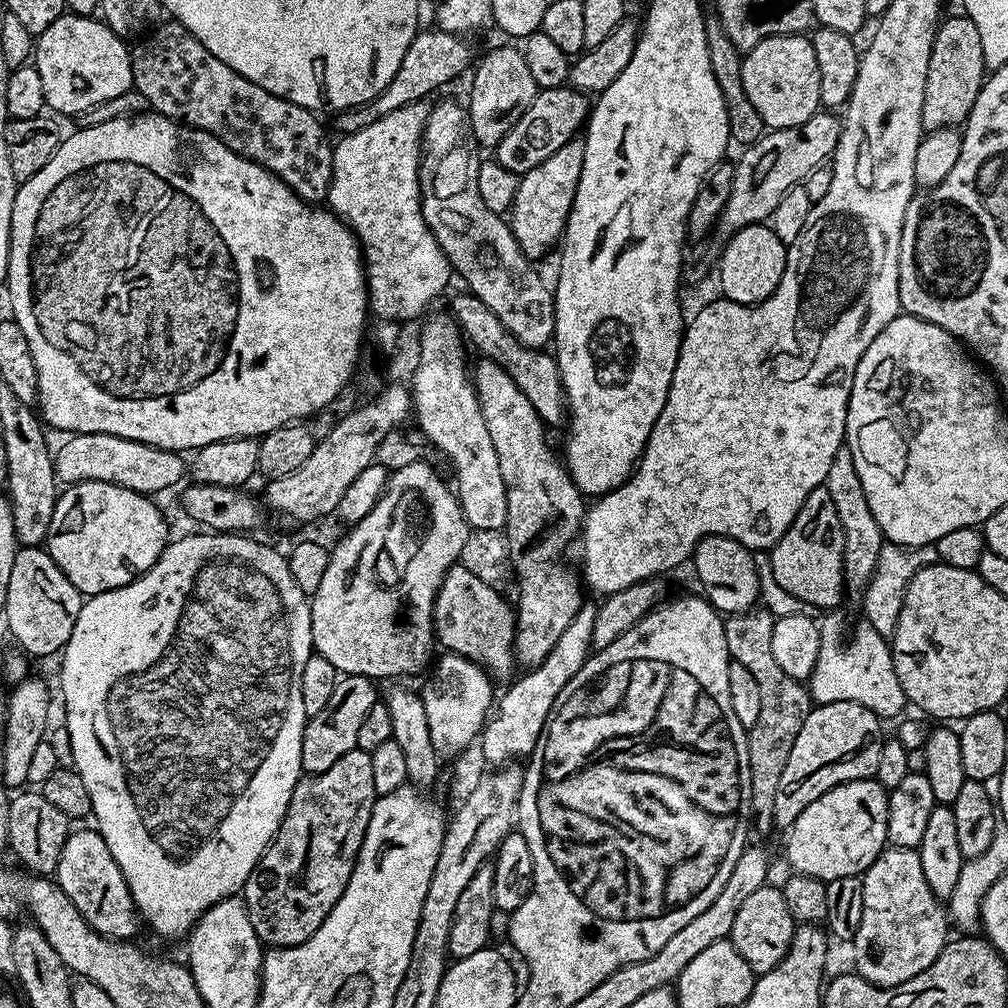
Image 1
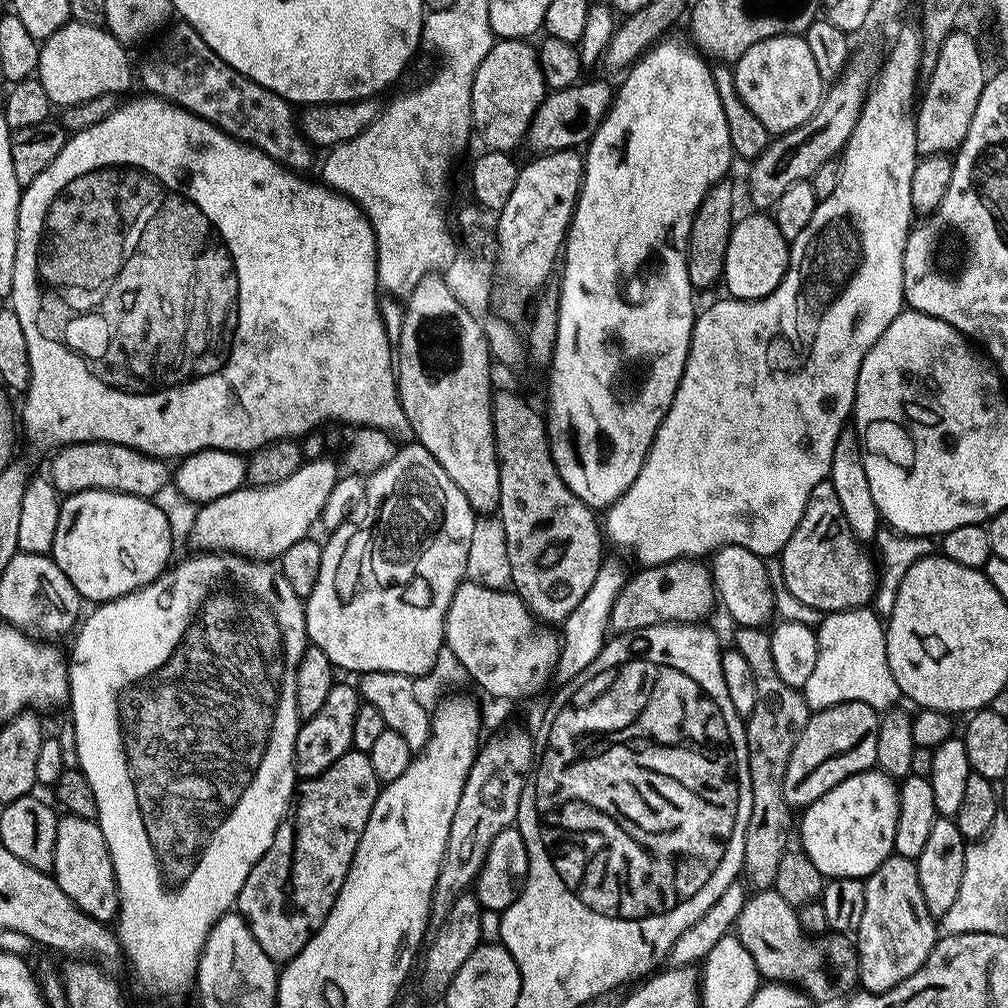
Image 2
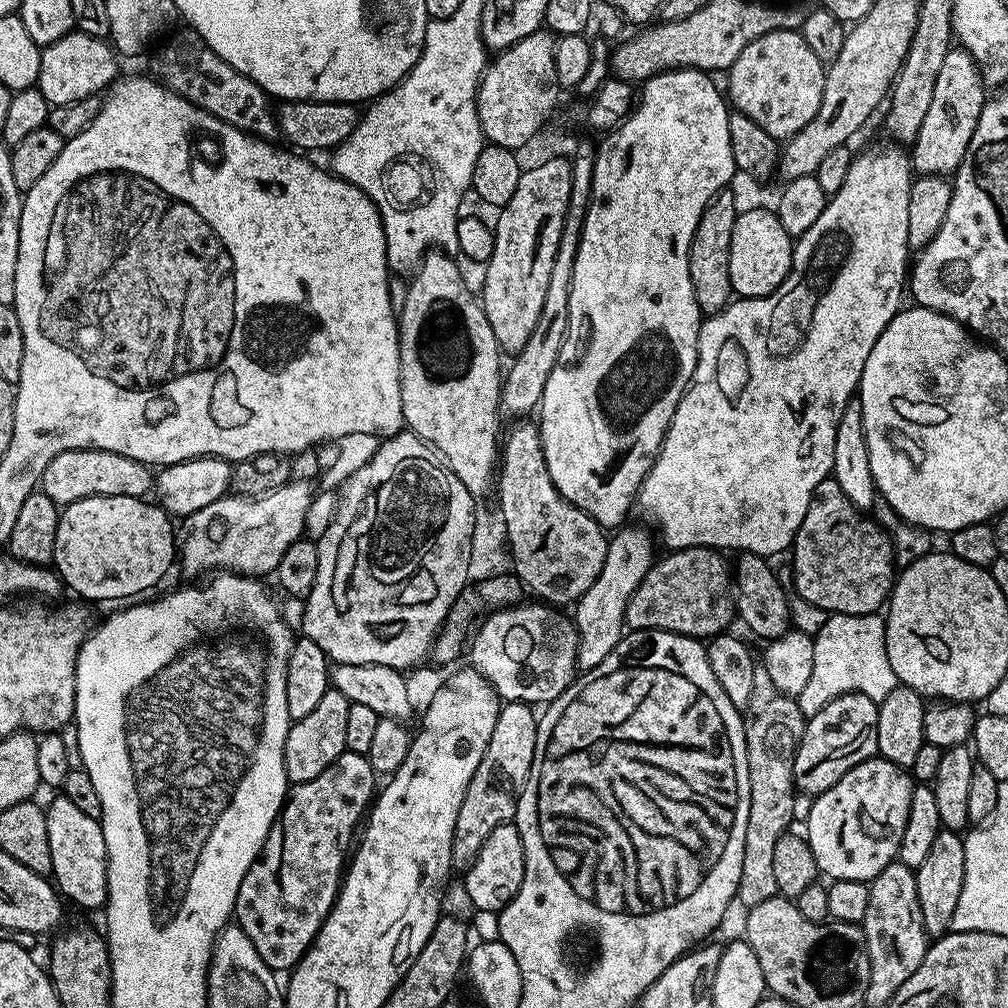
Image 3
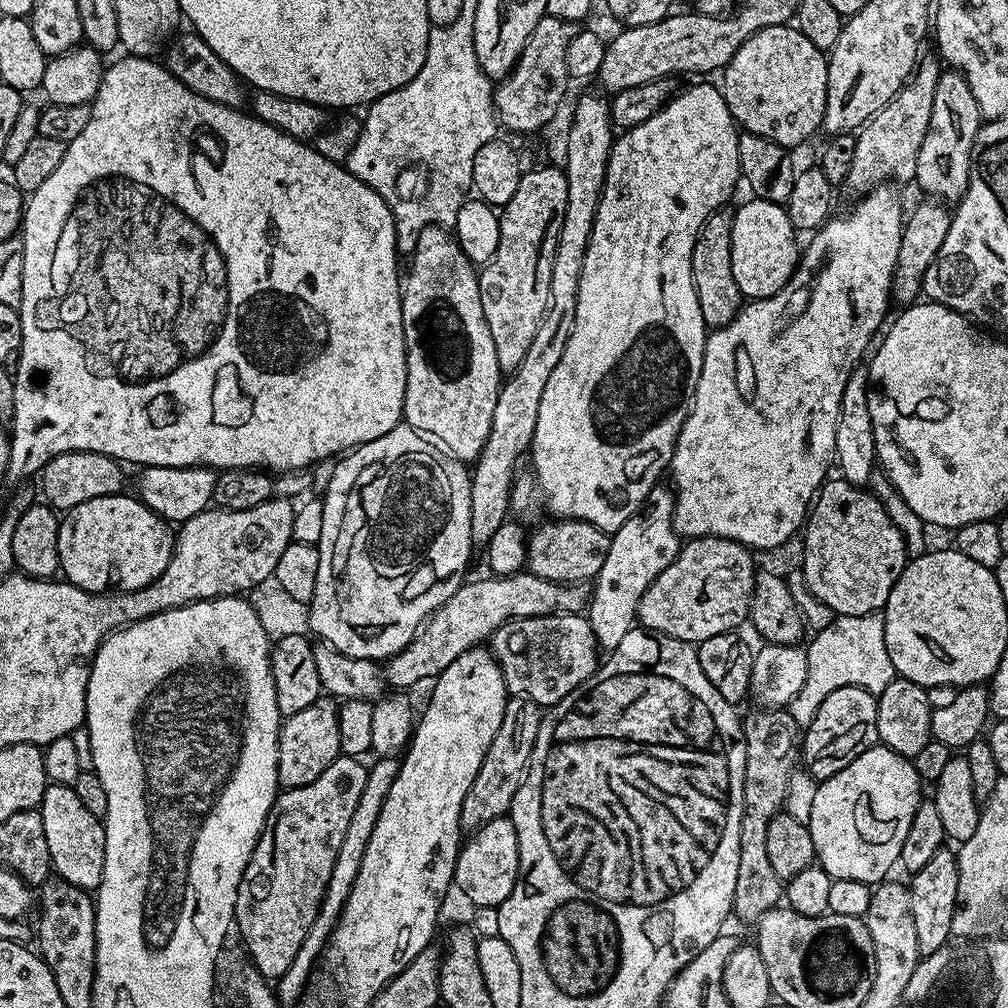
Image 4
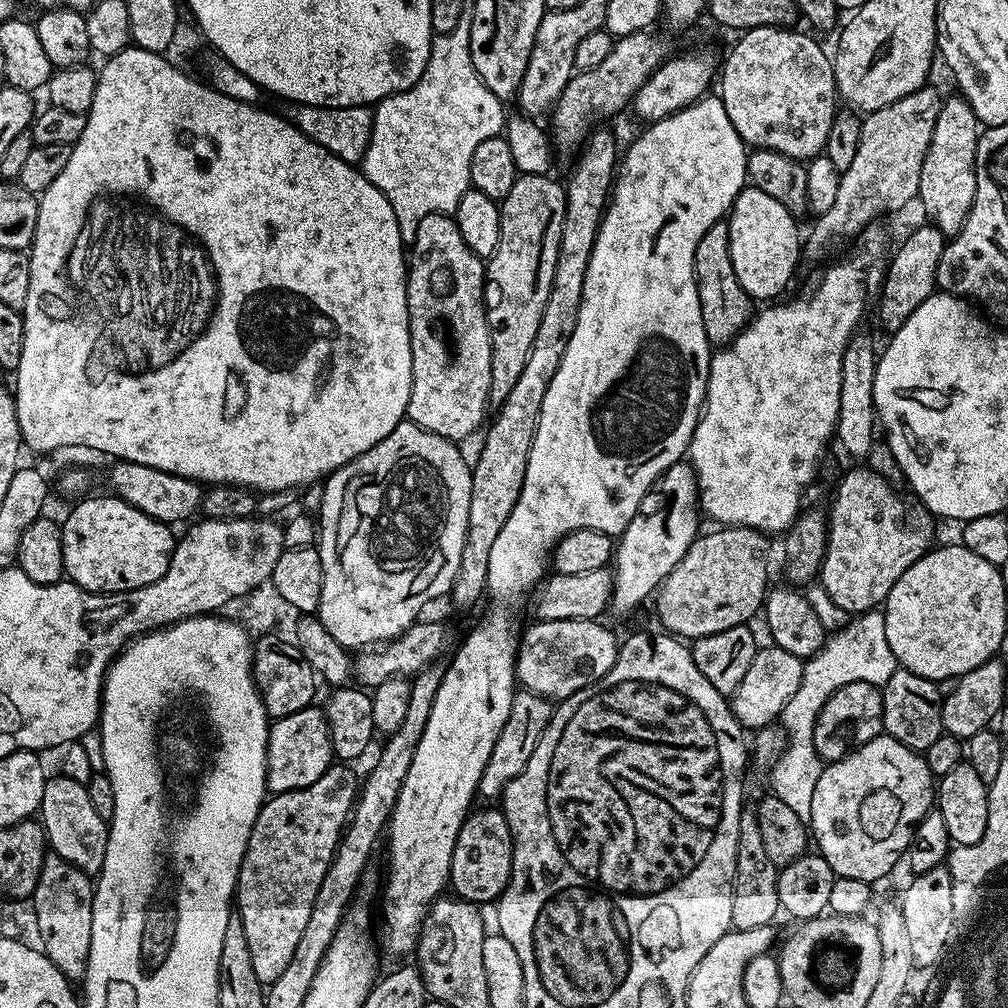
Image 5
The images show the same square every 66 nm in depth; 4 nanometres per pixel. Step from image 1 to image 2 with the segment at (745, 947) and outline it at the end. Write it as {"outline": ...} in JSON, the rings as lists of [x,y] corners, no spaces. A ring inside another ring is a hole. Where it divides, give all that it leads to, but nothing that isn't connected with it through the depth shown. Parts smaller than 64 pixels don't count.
{"outline":[[[760,890],[749,895],[742,906],[742,914],[738,914],[736,919],[734,935],[746,950],[750,950],[750,958],[754,958],[754,966],[758,966],[765,981],[791,985],[798,982],[799,987],[816,1002],[839,1001],[857,987],[858,961],[853,937],[848,934],[820,934],[810,939],[809,933],[800,925],[797,909],[774,890]],[[808,940],[812,941],[808,944]],[[796,948],[804,948],[808,955],[804,964],[800,964],[796,957]]]}

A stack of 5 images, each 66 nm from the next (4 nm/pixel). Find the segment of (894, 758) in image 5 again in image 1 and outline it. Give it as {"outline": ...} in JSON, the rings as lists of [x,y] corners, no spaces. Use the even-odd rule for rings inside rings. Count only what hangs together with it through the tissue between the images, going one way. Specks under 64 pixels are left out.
{"outline":[[[851,780],[834,786],[834,790],[810,802],[787,829],[791,871],[825,882],[843,876],[860,876],[888,844],[887,817],[888,792],[879,780]]]}

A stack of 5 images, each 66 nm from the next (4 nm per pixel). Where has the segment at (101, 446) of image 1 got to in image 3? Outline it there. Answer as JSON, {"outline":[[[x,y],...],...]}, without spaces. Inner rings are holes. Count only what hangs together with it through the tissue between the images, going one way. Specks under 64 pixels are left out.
{"outline":[[[79,448],[58,454],[58,458],[54,458],[50,462],[50,466],[46,466],[40,479],[40,488],[58,506],[73,504],[82,498],[94,498],[95,496],[139,496],[144,498],[153,491],[154,472],[149,465],[138,462],[134,458],[126,458],[126,454],[114,454],[114,450]]]}

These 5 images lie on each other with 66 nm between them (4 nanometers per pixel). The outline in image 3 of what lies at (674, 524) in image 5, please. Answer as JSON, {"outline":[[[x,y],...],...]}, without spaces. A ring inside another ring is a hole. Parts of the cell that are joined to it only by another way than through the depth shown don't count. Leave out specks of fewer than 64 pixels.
{"outline":[[[621,527],[615,533],[617,536],[613,535],[609,539],[606,562],[602,562],[602,574],[598,574],[594,586],[590,586],[590,590],[586,590],[586,594],[582,594],[574,605],[574,611],[576,611],[574,623],[580,639],[576,655],[577,669],[587,670],[598,666],[598,662],[602,662],[602,658],[606,658],[606,654],[610,654],[614,646],[618,646],[620,637],[626,632],[624,623],[626,606],[634,590],[638,590],[642,578],[646,578],[646,574],[652,569],[654,563],[653,533],[651,531],[648,533],[644,528],[628,527]]]}

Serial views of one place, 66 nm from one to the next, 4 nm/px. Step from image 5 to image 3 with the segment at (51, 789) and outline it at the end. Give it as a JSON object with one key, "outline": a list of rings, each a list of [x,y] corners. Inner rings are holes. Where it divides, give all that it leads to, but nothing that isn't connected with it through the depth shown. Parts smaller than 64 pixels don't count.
{"outline":[[[62,794],[53,796],[56,797],[46,804],[46,838],[50,838],[51,879],[65,901],[73,900],[84,908],[103,909],[108,903],[108,855],[100,821],[90,818],[90,814],[85,814],[79,806],[74,806],[70,798]]]}

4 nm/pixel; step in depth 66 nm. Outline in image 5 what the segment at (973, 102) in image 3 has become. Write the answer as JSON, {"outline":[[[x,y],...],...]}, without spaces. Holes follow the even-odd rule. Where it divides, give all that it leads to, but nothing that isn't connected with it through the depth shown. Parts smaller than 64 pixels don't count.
{"outline":[[[953,94],[945,99],[938,110],[938,122],[934,122],[934,138],[930,138],[930,150],[926,150],[926,158],[922,162],[922,178],[920,179],[919,203],[924,203],[927,219],[946,238],[959,234],[974,202],[976,189],[976,143],[982,135],[978,127],[974,110],[960,94]]]}

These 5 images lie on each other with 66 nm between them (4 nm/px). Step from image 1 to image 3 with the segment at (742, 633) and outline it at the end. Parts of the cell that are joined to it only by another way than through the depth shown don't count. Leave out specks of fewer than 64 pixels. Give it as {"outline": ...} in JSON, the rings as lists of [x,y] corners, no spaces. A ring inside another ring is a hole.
{"outline":[[[762,666],[754,670],[754,691],[750,694],[750,702],[743,708],[744,733],[746,734],[746,762],[750,770],[750,814],[746,818],[746,842],[742,850],[742,878],[738,878],[738,890],[735,899],[744,903],[745,909],[758,906],[758,902],[766,902],[778,895],[774,882],[774,846],[779,836],[789,831],[788,824],[793,823],[794,802],[797,793],[794,791],[792,775],[794,774],[794,758],[804,733],[806,718],[800,709],[799,699],[786,695],[774,682],[770,682],[770,674]]]}

